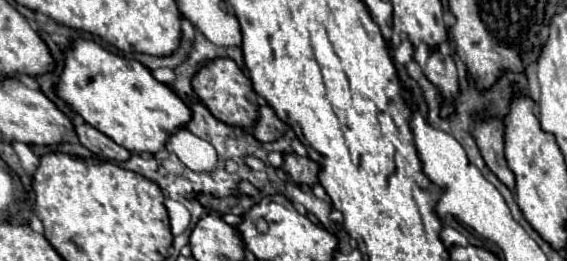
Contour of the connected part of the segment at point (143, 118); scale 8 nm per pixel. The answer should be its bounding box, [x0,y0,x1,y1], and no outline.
[56,39,190,153]

